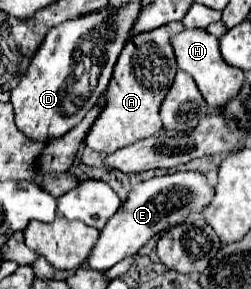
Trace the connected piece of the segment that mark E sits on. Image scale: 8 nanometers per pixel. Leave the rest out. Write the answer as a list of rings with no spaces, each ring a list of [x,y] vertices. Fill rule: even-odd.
[[[174,172],[164,176],[154,176],[136,184],[128,198],[122,202],[118,212],[102,228],[100,238],[88,258],[88,264],[94,270],[108,270],[116,262],[134,256],[150,238],[156,234],[184,222],[190,214],[208,206],[214,198],[214,188],[202,172]]]

